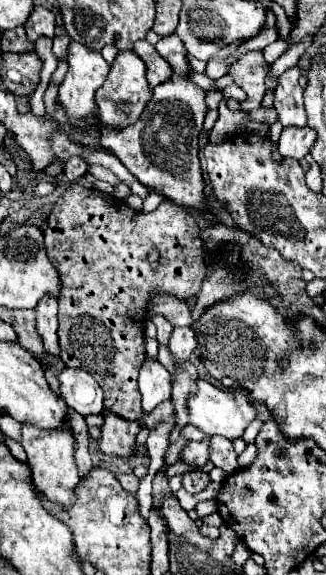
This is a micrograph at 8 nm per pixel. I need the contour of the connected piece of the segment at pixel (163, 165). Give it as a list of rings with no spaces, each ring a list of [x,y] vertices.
[[[176,35],[160,39],[156,43],[156,49],[160,53],[170,53],[170,79],[166,79],[152,91],[148,107],[132,127],[126,127],[124,131],[114,131],[100,125],[102,147],[114,153],[126,165],[126,169],[148,189],[160,193],[170,201],[176,201],[178,205],[190,205],[206,211],[202,193],[204,179],[198,161],[198,135],[208,113],[204,101],[206,91],[196,87],[190,79],[192,67],[188,63],[188,53],[184,51],[184,45],[180,43],[180,39],[176,39]]]

